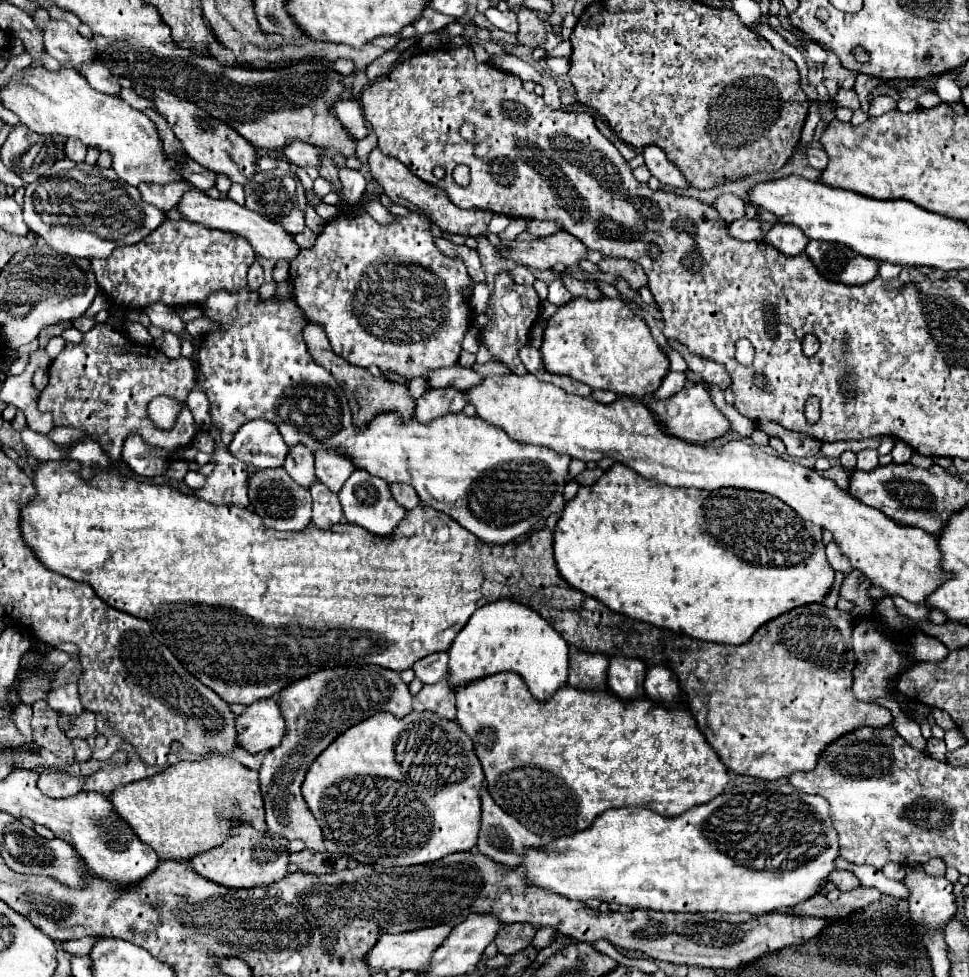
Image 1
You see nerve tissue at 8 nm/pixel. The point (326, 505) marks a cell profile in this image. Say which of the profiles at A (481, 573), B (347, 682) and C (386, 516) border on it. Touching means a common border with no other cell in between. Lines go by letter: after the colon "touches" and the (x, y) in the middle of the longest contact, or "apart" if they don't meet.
A: touches (326, 528)
B: apart
C: touches (340, 507)

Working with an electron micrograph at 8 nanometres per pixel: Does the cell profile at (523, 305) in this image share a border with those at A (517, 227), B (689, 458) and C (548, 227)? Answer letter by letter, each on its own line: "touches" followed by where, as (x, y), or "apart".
A: apart
B: touches (519, 374)
C: apart

